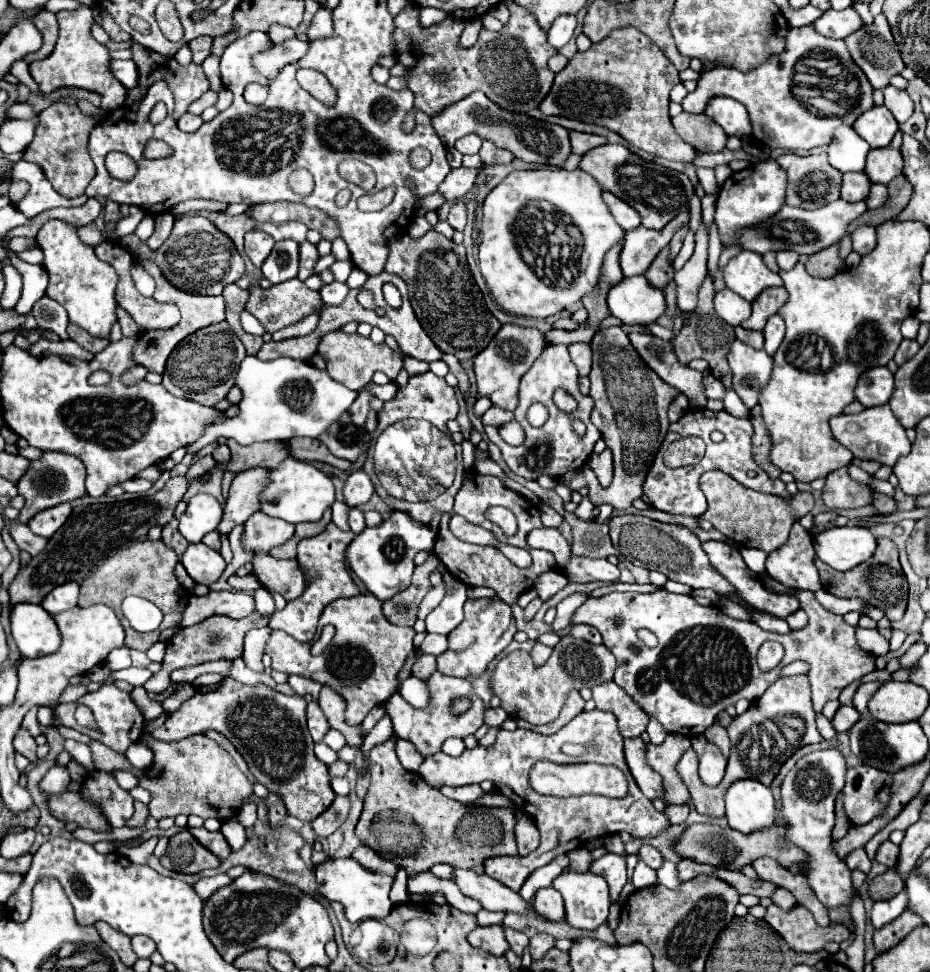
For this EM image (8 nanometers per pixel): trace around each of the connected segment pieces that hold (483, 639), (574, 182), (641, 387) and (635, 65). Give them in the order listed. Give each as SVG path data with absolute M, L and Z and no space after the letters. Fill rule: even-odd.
M479 598L465 602L465 618L463 622L451 630L449 648L437 656L437 670L445 676L481 676L489 662L497 658L513 640L517 628L511 614L511 606L507 606L501 598Z
M563 168L513 170L501 184L497 184L489 192L483 202L483 240L479 246L479 268L493 298L505 312L547 318L571 304L577 304L597 286L605 254L609 252L609 248L613 248L613 244L617 244L617 240L625 236L625 230L613 220L613 214L601 200L601 192L603 188L587 172L569 172ZM527 254L543 254L543 260L539 258L537 266Z
M621 326L599 330L591 340L591 348L593 348L593 370L589 374L591 380L589 394L595 400L591 422L601 430L603 440L613 452L615 474L609 488L601 488L595 474L581 476L575 472L573 482L573 472L567 472L565 476L559 478L559 482L571 490L587 488L589 490L587 496L595 506L611 504L615 510L625 512L633 506L633 500L643 496L643 480L667 434L669 428L667 408L677 390L661 382L661 378L641 360L641 356L631 346Z
M619 28L611 32L603 42L593 44L585 52L577 52L569 64L555 76L551 92L539 104L539 110L545 116L565 116L585 124L597 124L617 132L629 146L645 150L653 156L677 160L677 162L691 162L695 158L693 146L685 144L671 126L669 120L669 92L679 82L677 68L665 58L665 54L653 44L647 36L643 36L635 28Z

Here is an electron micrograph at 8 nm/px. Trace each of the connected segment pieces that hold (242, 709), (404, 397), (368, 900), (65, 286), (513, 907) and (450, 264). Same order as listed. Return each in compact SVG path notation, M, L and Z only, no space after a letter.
M223 678L223 682L215 686L203 686L195 690L195 696L181 704L181 708L173 714L169 714L167 722L153 730L149 736L163 742L183 740L187 734L205 734L207 730L217 730L225 734L235 748L241 752L241 756L247 760L251 774L257 782L269 788L269 792L277 792L287 808L287 812L303 822L315 820L323 810L329 808L329 804L335 798L335 792L329 782L329 770L327 766L317 760L313 752L313 740L309 740L309 730L305 728L305 708L307 702L301 696L285 696L269 686L245 686L233 678Z
M425 372L419 376L411 376L409 384L397 392L397 398L391 402L385 402L383 410L379 412L379 426L377 430L385 430L389 424L399 422L399 420L407 420L407 418L417 418L417 420L427 420L433 426L437 426L443 432L449 432L445 422L455 418L459 412L459 404L455 398L453 388L439 376L435 376L433 372Z
M339 858L339 860L327 860L317 866L317 884L319 892L333 900L341 902L345 906L345 916L349 922L361 922L367 918L383 920L389 914L391 902L389 902L389 888L393 884L393 878L373 874L365 870L361 864L357 864L353 858Z
M49 220L41 226L37 234L37 244L45 254L43 268L49 274L47 296L57 300L65 306L69 320L91 336L109 338L113 324L117 322L117 302L115 302L115 288L117 288L117 272L111 264L99 260L91 246L81 242L77 236L77 226L63 222L63 220Z
M455 870L453 880L461 888L463 894L479 900L485 910L491 912L503 912L503 914L519 914L529 916L535 912L527 900L519 896L519 892L513 892L511 888L505 888L499 880L489 878L487 874L475 874L471 870Z
M429 230L421 240L411 240L407 234L401 234L391 240L389 248L385 272L397 274L407 282L411 306L431 340L443 352L455 354L461 362L475 358L491 342L501 324L483 302L483 294L465 260L465 246Z

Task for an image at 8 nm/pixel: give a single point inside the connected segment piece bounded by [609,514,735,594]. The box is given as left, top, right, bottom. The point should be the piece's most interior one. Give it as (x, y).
(676, 551)

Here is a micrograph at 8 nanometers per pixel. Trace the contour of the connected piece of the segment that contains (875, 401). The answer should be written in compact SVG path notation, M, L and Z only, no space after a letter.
M885 366L863 372L855 388L855 396L863 406L887 404L891 394L893 394L893 374Z

